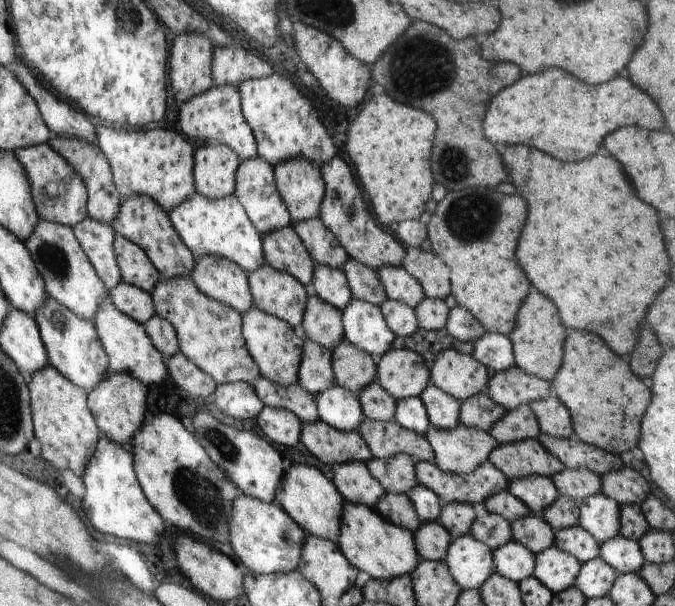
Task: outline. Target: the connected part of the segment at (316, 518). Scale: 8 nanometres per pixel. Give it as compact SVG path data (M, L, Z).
M291 464L285 471L276 488L275 503L303 529L303 531L316 538L324 538L337 543L340 536L340 520L344 510L345 499L336 489L333 481L328 480L318 468L306 464Z

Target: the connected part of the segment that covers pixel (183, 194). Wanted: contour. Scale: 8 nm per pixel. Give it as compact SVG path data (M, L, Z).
M106 126L96 128L96 143L104 154L111 172L114 185L122 199L130 194L150 196L166 214L180 202L196 194L194 182L194 148L180 133L164 128L150 130L114 130Z

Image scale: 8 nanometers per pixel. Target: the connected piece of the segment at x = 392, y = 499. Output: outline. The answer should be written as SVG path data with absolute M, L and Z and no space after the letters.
M384 494L384 498L376 502L376 512L389 523L400 526L412 534L422 526L414 504L404 494Z

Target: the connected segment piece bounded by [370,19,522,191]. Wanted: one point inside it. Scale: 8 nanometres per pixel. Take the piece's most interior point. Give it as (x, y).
(425, 68)

